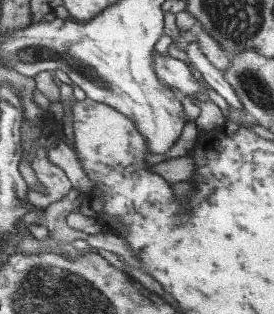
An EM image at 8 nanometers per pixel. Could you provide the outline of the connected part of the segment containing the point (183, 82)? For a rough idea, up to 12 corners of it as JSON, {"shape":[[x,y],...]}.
{"shape":[[155,52],[159,77],[183,94],[209,100],[183,60]]}

